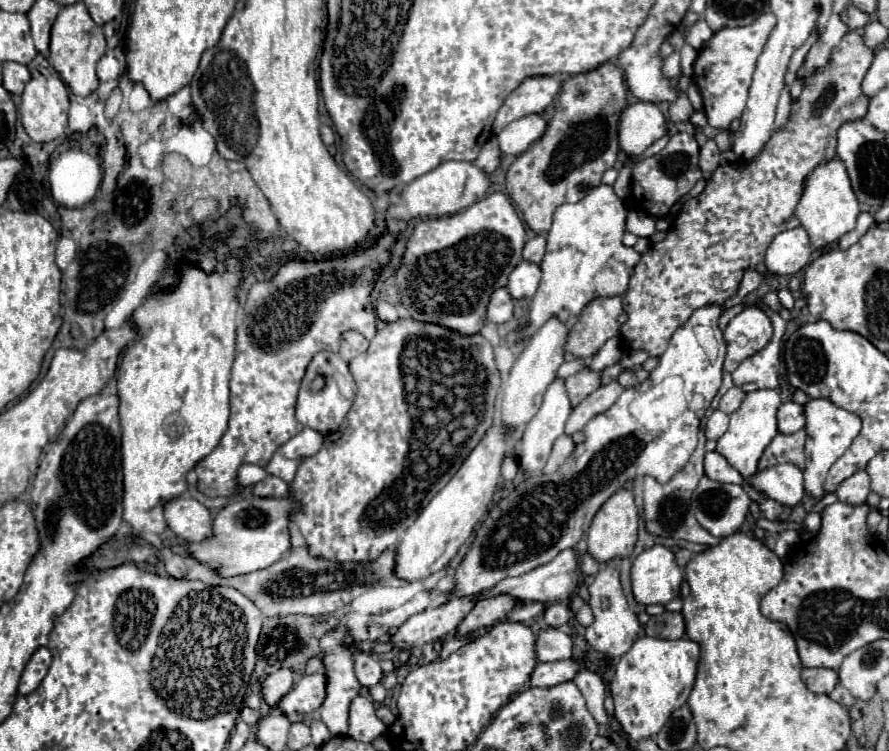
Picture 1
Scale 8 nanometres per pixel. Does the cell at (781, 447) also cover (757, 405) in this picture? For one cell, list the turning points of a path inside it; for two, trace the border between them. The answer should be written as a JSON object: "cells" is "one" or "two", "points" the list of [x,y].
{"cells":"two","points":[[758,471],[758,464],[760,463],[760,458],[763,456],[765,449],[769,446],[769,443],[772,443],[772,440],[780,432]]}

